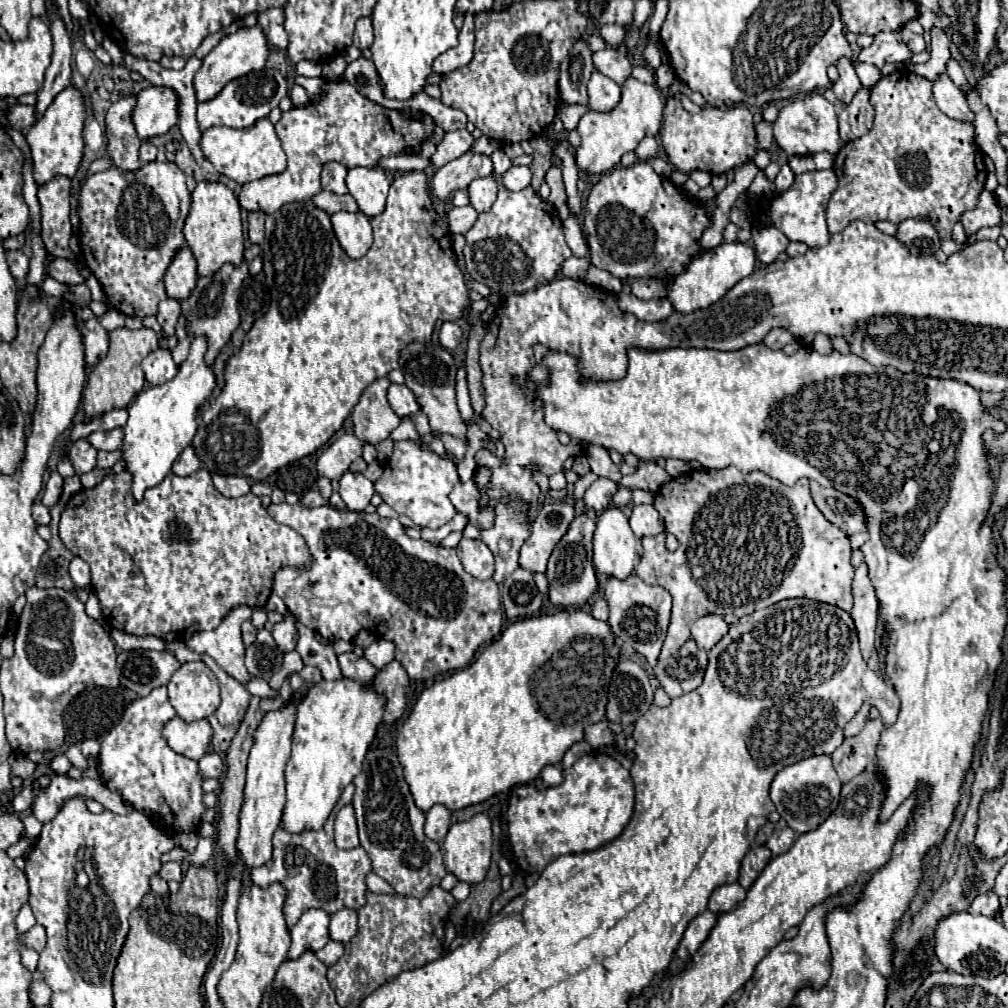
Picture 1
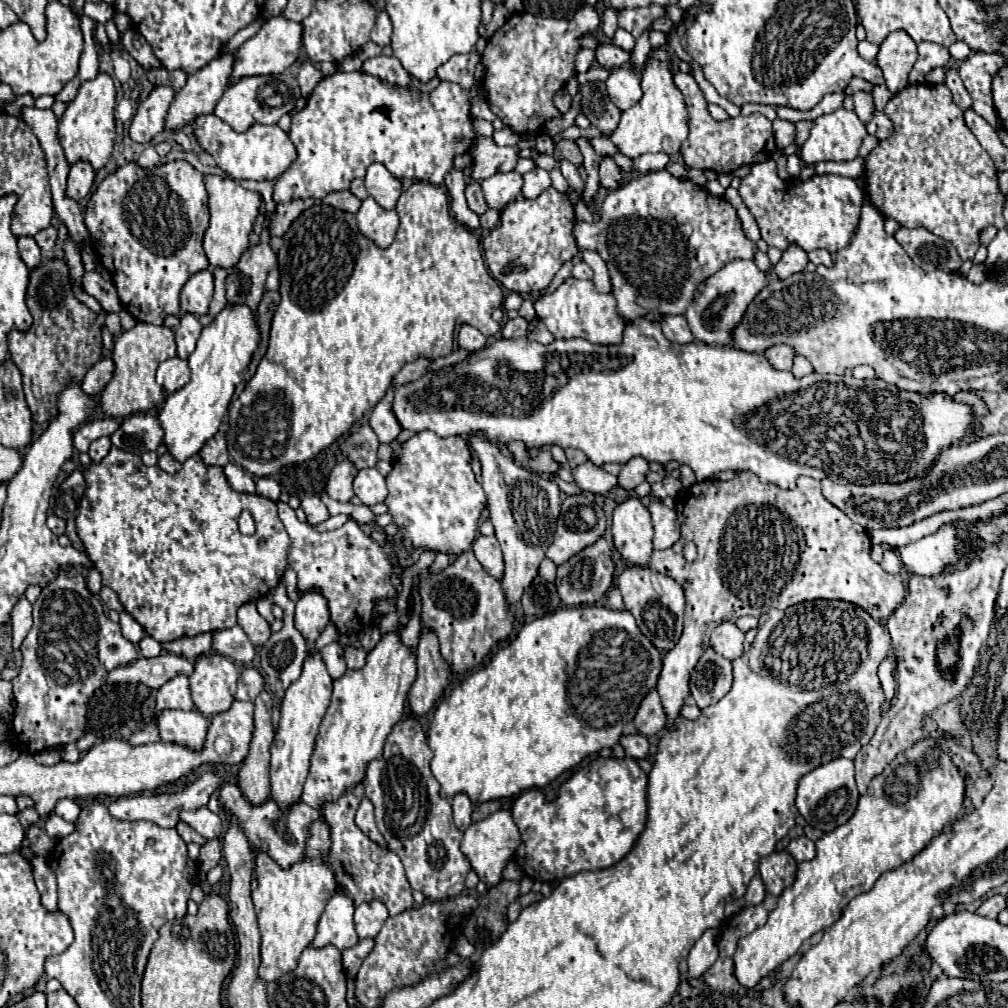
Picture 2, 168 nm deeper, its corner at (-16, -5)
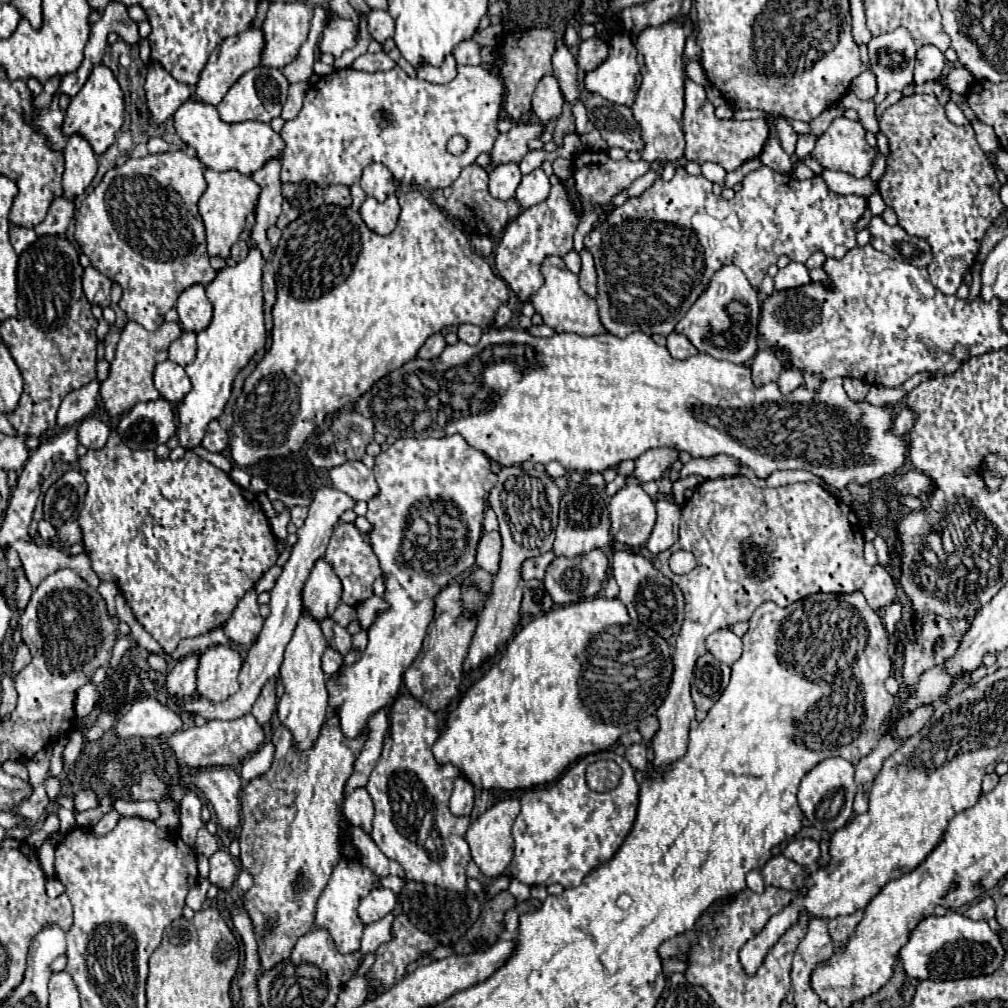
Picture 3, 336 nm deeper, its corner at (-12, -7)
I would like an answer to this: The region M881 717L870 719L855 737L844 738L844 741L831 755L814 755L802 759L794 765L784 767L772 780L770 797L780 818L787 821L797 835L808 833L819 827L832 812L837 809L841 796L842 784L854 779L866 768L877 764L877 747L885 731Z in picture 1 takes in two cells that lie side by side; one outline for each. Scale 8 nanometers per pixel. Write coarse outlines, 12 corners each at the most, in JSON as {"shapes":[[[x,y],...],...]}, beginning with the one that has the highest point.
{"shapes":[[[870,719],[832,753],[842,784],[877,764],[885,728]],[[832,756],[784,767],[769,794],[800,835],[837,809]]]}

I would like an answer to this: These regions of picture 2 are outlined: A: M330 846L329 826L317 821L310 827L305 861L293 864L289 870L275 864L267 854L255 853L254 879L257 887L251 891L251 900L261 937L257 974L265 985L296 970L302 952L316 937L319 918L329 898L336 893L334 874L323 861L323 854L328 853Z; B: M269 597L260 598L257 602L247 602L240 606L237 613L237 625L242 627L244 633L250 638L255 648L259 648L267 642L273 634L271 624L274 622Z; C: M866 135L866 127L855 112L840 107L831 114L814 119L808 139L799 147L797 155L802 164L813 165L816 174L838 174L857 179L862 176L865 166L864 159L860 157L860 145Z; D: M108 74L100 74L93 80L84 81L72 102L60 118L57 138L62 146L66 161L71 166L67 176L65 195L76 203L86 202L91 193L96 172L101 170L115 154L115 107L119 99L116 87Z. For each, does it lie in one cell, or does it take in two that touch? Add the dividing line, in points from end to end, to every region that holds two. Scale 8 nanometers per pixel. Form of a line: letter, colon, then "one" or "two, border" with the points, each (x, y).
A: one
B: two, border (255, 603), (257, 611), (270, 624)
C: two, border (859, 155), (850, 160), (827, 160), (813, 165)
D: two, border (71, 166), (76, 161), (82, 160), (86, 161), (95, 172)

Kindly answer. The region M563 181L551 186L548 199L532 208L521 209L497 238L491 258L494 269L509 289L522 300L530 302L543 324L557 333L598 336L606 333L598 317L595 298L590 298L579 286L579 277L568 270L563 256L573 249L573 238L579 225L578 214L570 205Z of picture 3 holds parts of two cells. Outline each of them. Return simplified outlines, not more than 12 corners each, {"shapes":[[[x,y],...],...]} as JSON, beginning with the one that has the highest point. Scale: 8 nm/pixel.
{"shapes":[[[563,181],[521,209],[491,262],[523,303],[544,258],[573,249],[580,214]],[[546,256],[531,297],[557,333],[606,333],[595,298],[563,257]]]}

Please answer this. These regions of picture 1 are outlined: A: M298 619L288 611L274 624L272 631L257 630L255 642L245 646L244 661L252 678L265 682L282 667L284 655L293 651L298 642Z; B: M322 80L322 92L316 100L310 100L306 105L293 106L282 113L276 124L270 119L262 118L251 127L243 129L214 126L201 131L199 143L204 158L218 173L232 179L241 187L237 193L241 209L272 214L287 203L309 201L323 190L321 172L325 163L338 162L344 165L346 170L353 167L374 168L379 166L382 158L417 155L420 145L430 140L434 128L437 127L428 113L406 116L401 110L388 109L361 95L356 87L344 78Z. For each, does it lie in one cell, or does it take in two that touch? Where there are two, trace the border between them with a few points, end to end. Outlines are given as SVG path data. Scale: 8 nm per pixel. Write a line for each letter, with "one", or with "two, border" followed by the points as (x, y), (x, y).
A: two, border (271, 631), (270, 634), (275, 644), (284, 654)
B: two, border (274, 124), (275, 134), (285, 153), (285, 167), (280, 172), (255, 178), (240, 186)

